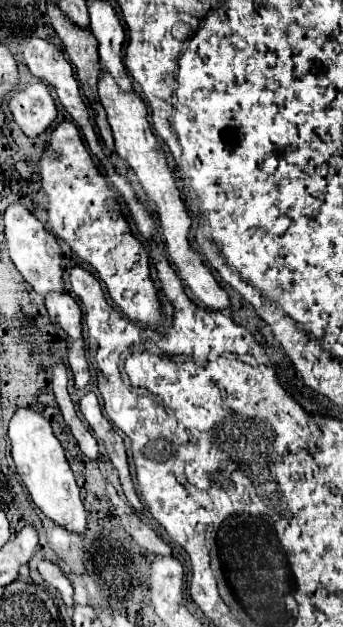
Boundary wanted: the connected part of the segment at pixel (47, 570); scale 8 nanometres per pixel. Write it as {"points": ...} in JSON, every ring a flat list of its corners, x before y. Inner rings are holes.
{"points":[[48,559,40,561,40,563,38,563,38,573,42,575,42,579,44,579,48,585,52,585,52,587,56,587,56,589,60,591,62,601,64,601,68,607,74,605,74,603,72,603,72,585,70,585,68,579,62,575,62,571,56,567,56,563,52,563,52,561,48,561]]}

